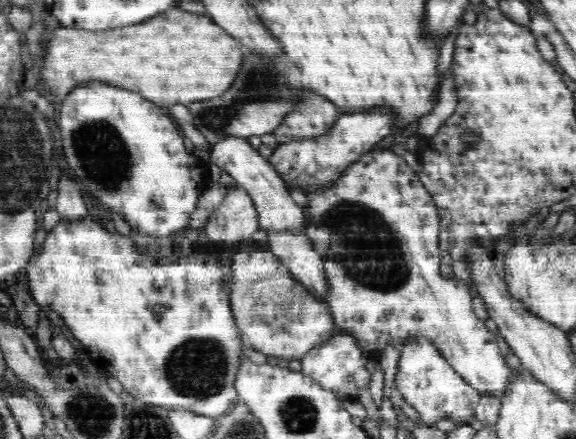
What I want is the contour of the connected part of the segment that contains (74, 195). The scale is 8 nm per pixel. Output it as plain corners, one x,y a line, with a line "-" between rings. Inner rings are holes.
61,175
59,181
55,210
60,214
60,220
74,223
87,219
88,209
79,185
74,183
68,175

